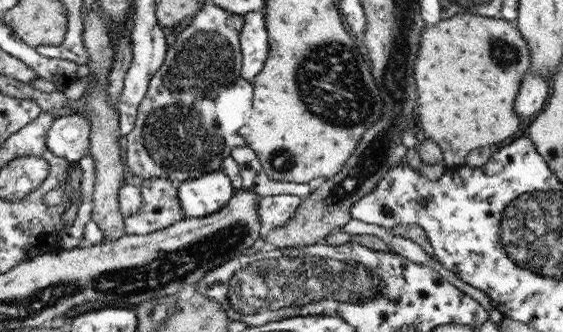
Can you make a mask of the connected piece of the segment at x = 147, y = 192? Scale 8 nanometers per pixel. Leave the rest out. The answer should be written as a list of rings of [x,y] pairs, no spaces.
[[[165,178],[145,179],[140,186],[141,207],[124,217],[126,235],[147,235],[184,219],[176,183]]]

